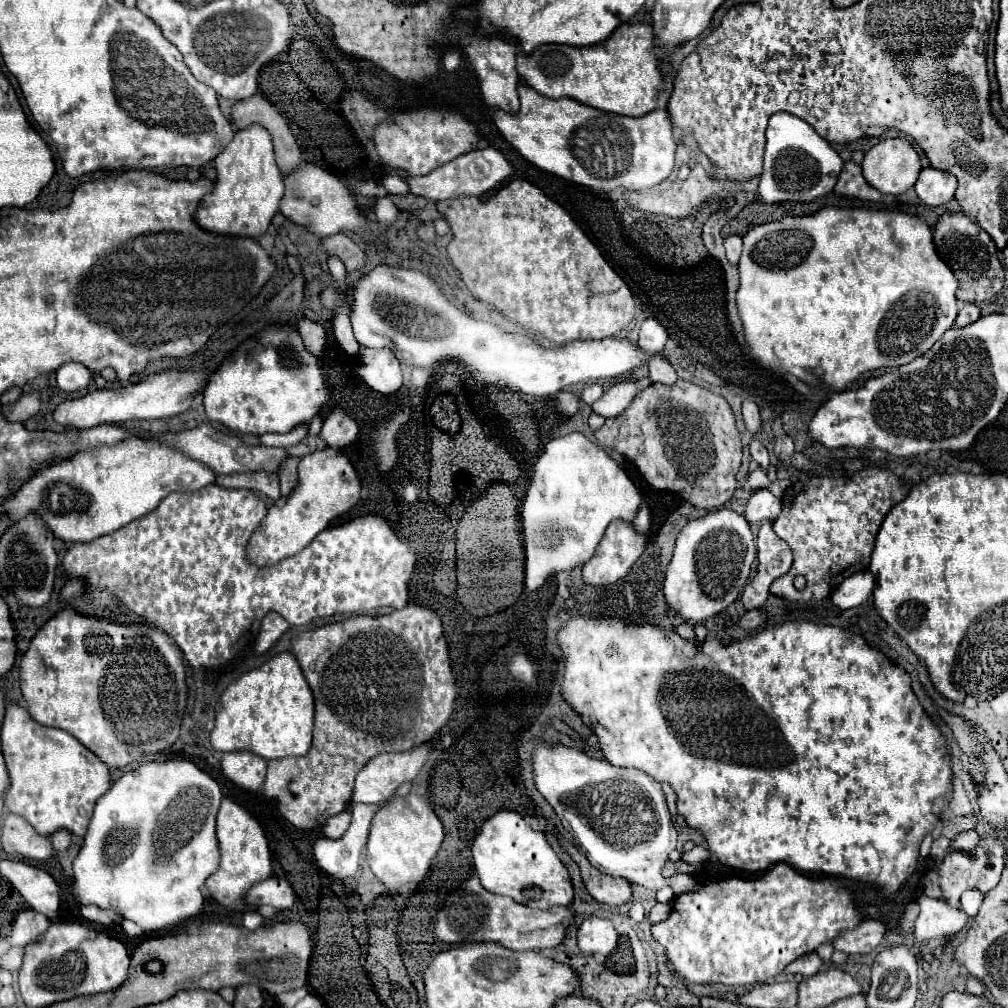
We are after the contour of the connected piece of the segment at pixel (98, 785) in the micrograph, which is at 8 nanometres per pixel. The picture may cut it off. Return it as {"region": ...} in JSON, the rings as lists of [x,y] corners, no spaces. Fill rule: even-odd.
{"region":[[[7,703],[1,727],[1,747],[11,777],[11,787],[5,795],[5,807],[25,817],[41,835],[51,835],[57,829],[67,829],[75,835],[85,835],[93,815],[95,801],[111,787],[107,765],[67,731],[43,727],[33,721],[25,707]]]}

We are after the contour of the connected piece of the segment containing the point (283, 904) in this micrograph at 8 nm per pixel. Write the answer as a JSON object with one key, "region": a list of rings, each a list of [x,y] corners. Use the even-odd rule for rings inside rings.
{"region":[[[269,877],[257,885],[253,885],[247,895],[245,895],[247,903],[251,907],[259,907],[259,905],[271,905],[277,911],[285,911],[291,909],[297,901],[297,893],[293,891],[291,883],[283,877]]]}

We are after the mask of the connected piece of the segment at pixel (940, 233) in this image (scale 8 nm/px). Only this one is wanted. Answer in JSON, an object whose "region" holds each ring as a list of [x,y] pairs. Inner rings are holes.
{"region":[[[943,213],[933,227],[933,243],[939,257],[951,267],[953,275],[959,281],[957,299],[961,301],[987,301],[995,297],[1003,287],[1003,265],[999,259],[999,251],[991,237],[973,223],[965,213]]]}

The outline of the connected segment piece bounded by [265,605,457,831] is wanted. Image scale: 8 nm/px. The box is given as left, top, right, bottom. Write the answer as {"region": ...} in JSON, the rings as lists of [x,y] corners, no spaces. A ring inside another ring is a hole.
{"region":[[[405,605],[379,617],[355,615],[345,621],[303,631],[291,639],[291,651],[315,697],[313,747],[305,757],[267,761],[265,795],[277,803],[277,809],[291,825],[311,831],[321,829],[329,817],[349,807],[353,781],[375,755],[407,751],[433,739],[451,717],[457,689],[441,619],[435,611],[419,605]]]}

